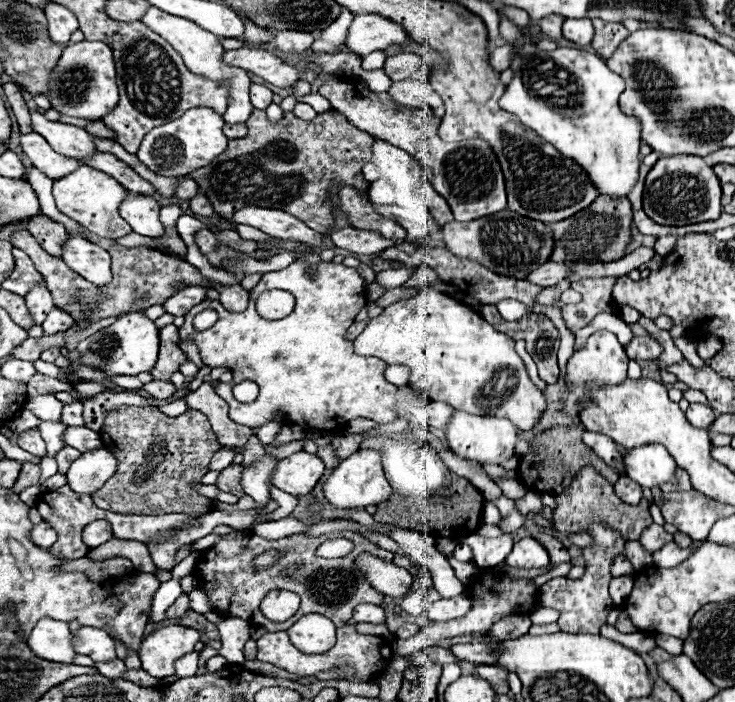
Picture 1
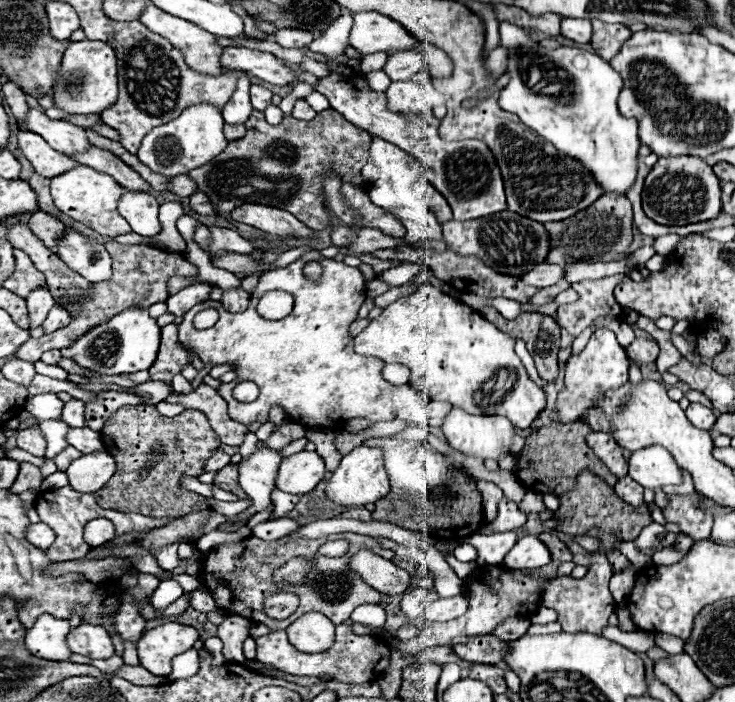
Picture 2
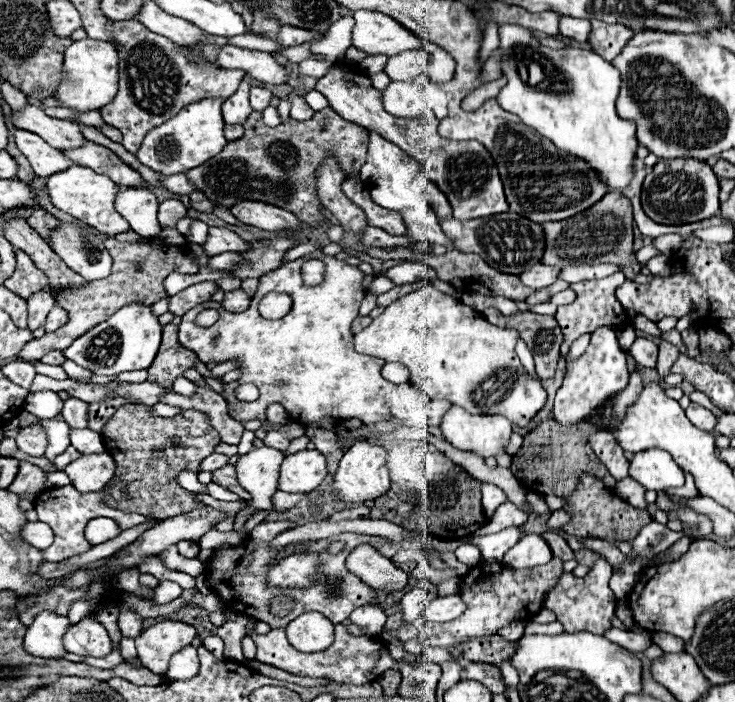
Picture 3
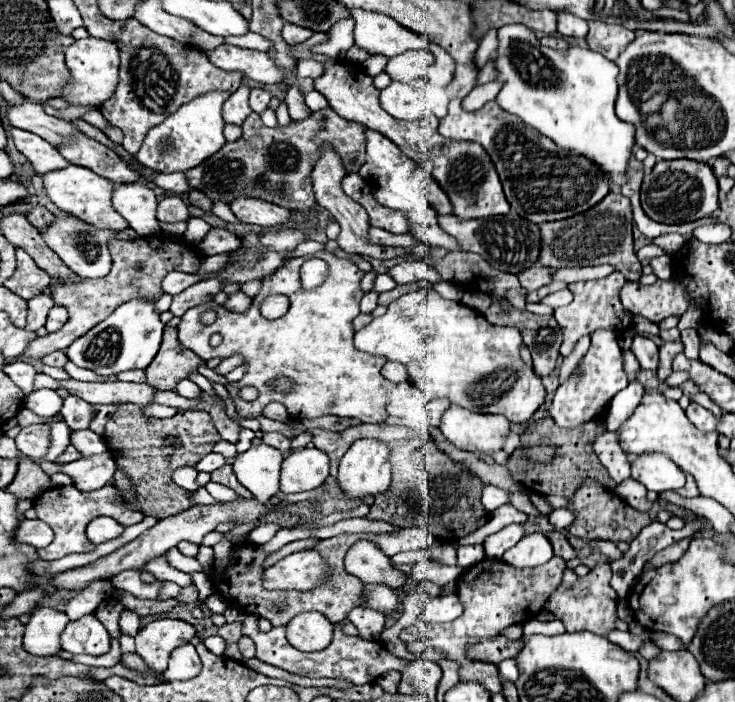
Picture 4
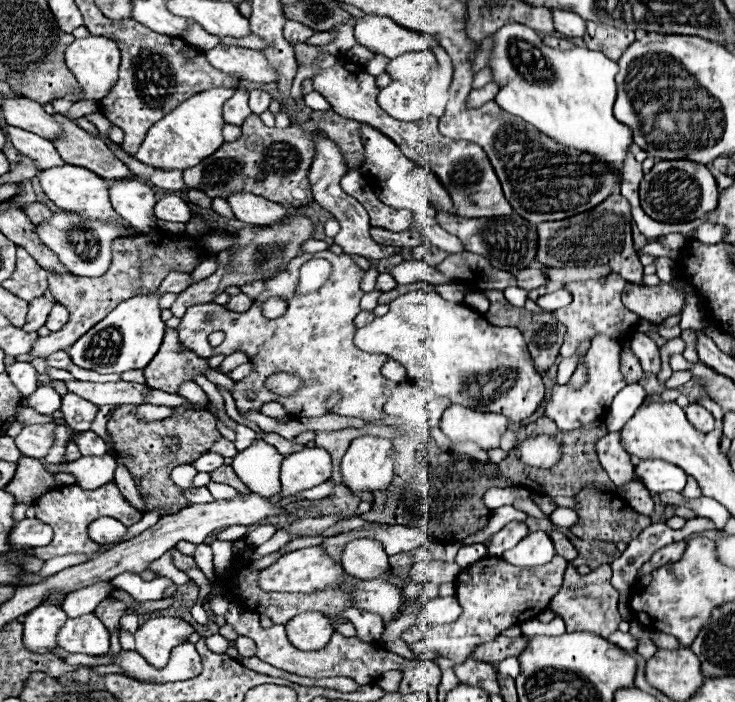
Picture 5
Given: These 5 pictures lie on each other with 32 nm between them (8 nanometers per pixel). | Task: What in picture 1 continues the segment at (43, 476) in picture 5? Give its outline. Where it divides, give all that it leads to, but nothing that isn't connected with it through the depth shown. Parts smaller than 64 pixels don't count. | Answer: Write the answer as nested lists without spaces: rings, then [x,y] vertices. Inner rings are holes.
[[[24,462],[22,464],[22,470],[20,470],[20,476],[18,476],[12,492],[18,492],[20,494],[22,490],[26,490],[30,486],[36,486],[36,484],[40,484],[40,466],[30,464],[30,462]]]

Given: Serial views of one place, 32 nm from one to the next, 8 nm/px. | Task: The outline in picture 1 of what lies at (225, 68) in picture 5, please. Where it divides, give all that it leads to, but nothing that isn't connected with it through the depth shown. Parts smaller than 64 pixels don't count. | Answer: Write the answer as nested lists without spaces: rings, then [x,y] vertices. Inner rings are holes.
[[[238,48],[238,50],[226,50],[224,52],[224,64],[234,68],[244,68],[246,72],[252,72],[266,82],[290,88],[298,82],[300,72],[294,66],[288,66],[284,60],[280,60],[276,54],[258,50],[258,48]]]

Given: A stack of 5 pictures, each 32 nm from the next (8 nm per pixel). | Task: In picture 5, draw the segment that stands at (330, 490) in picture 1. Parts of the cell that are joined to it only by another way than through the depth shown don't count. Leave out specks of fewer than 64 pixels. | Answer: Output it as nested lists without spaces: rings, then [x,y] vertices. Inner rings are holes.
[[[378,436],[354,438],[340,468],[344,484],[352,492],[374,492],[386,488],[394,476],[392,440]]]

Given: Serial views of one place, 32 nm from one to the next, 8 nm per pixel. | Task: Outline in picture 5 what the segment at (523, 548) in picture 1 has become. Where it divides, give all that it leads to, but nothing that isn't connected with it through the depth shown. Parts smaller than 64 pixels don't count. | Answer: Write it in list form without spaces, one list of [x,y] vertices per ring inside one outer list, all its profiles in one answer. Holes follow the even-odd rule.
[[[532,532],[528,534],[518,546],[514,546],[510,552],[504,552],[502,558],[518,568],[534,568],[544,566],[556,556],[554,542],[546,532]]]

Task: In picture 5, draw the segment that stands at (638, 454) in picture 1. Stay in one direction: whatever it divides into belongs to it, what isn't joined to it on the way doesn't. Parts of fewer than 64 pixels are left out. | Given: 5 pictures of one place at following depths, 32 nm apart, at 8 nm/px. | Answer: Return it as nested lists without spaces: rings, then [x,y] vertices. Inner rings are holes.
[[[638,460],[634,466],[634,478],[642,480],[644,486],[654,492],[682,492],[686,486],[688,474],[664,460]]]

